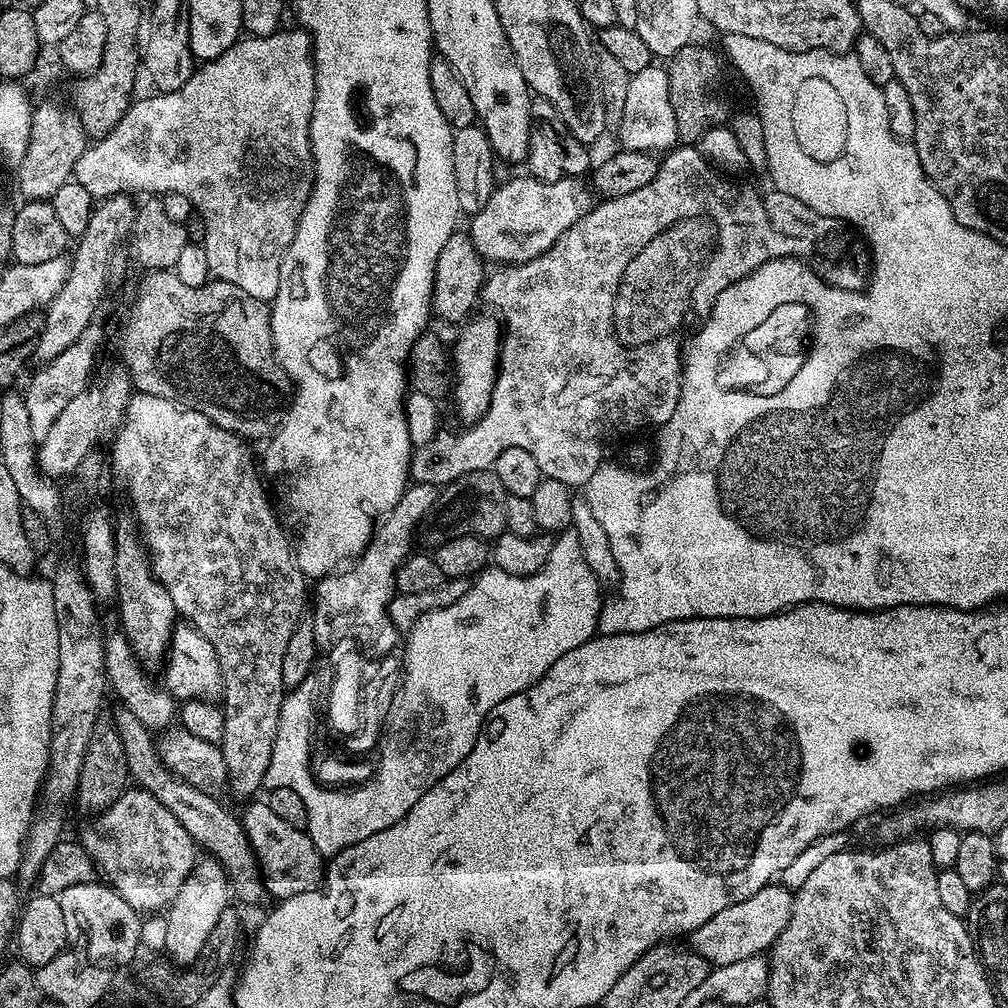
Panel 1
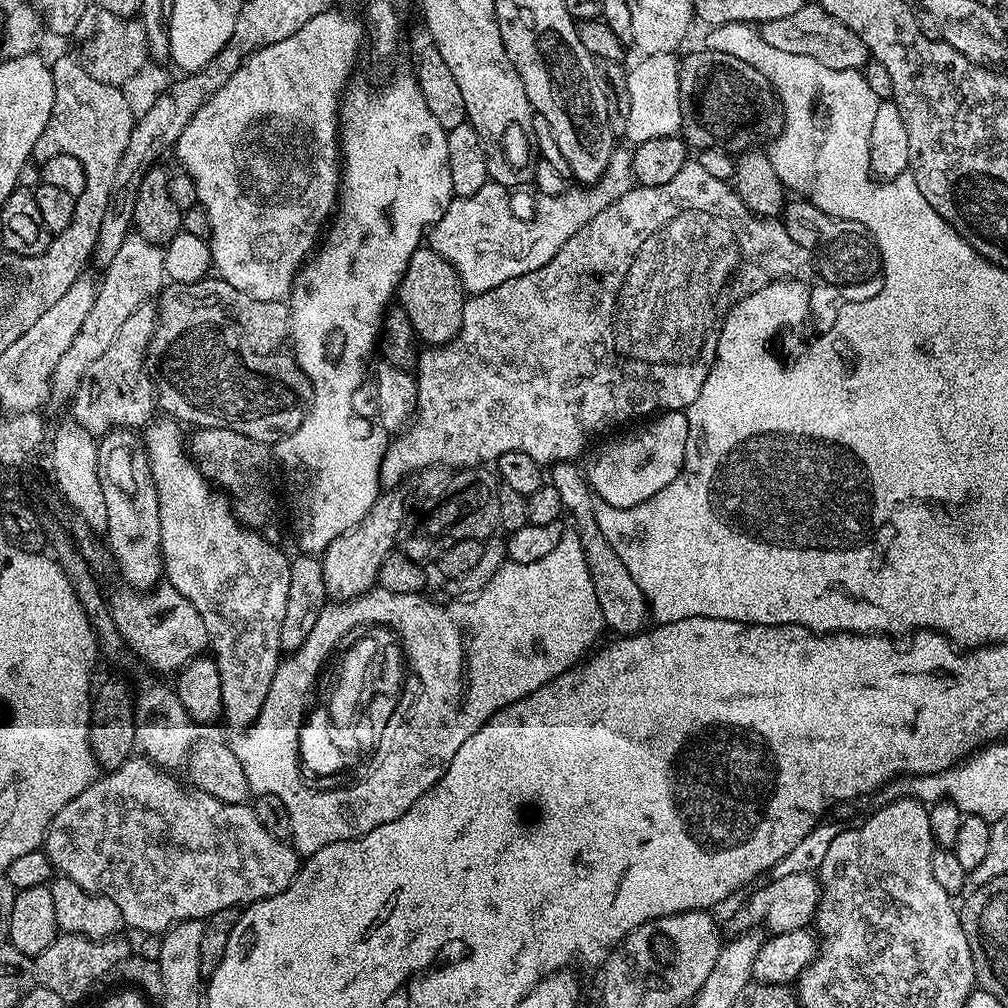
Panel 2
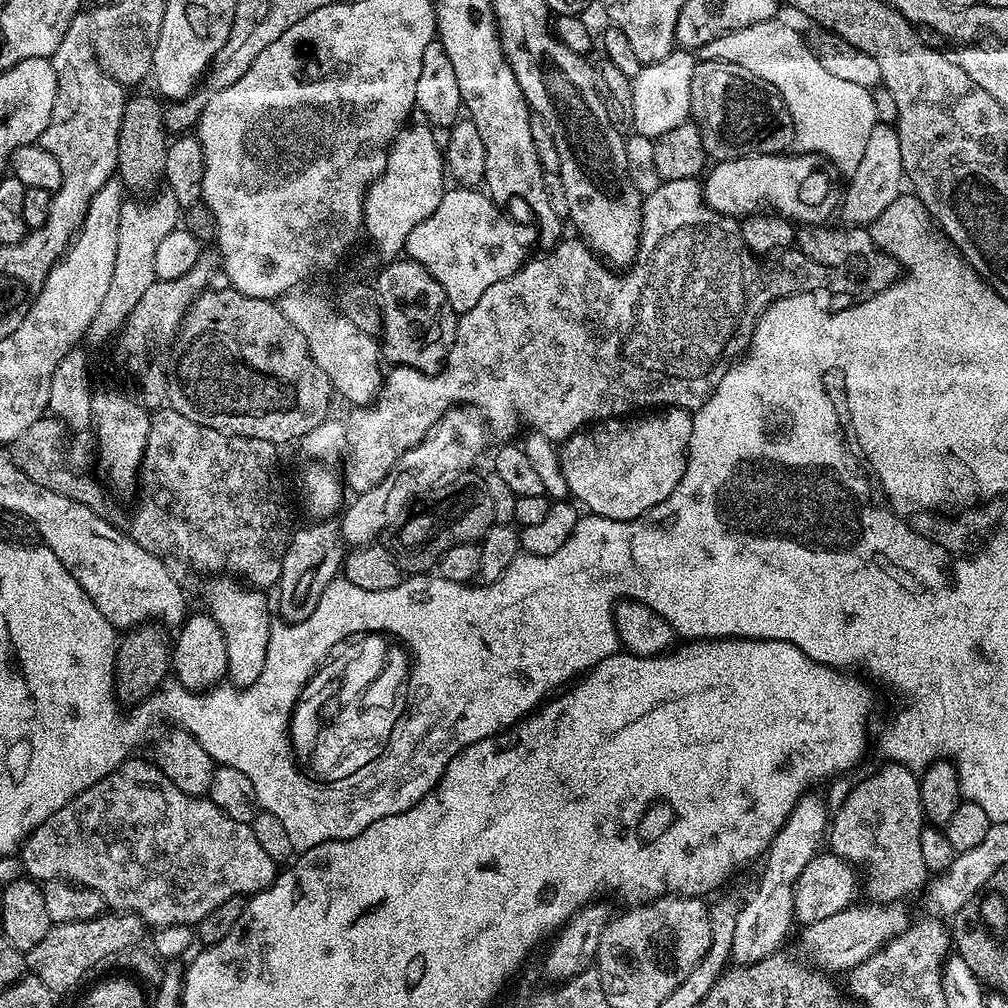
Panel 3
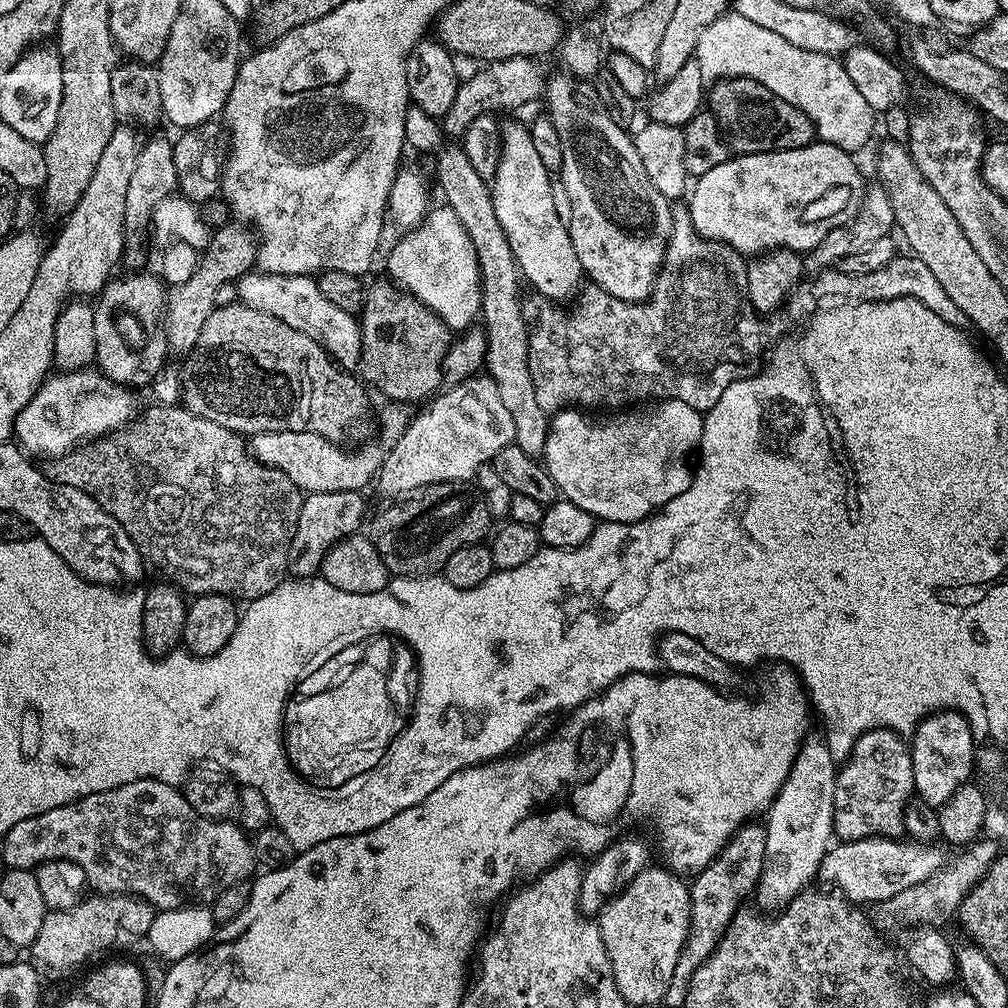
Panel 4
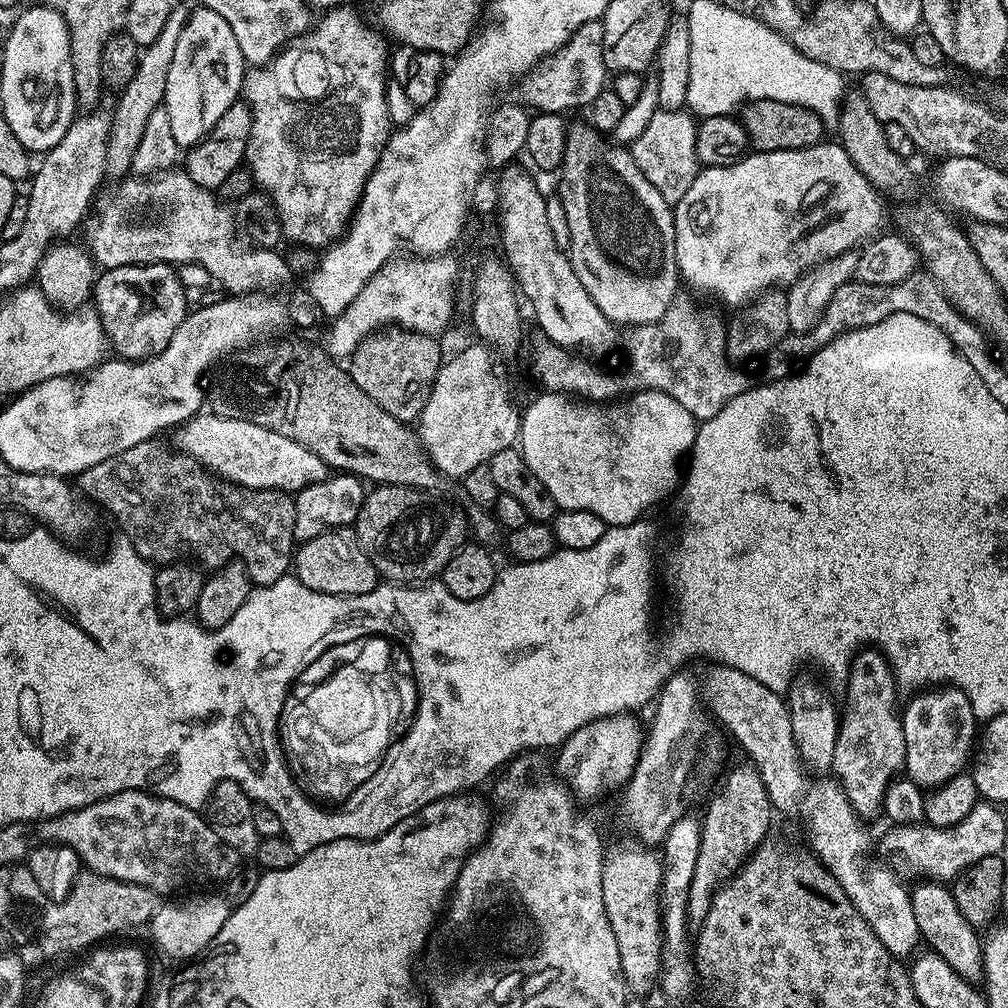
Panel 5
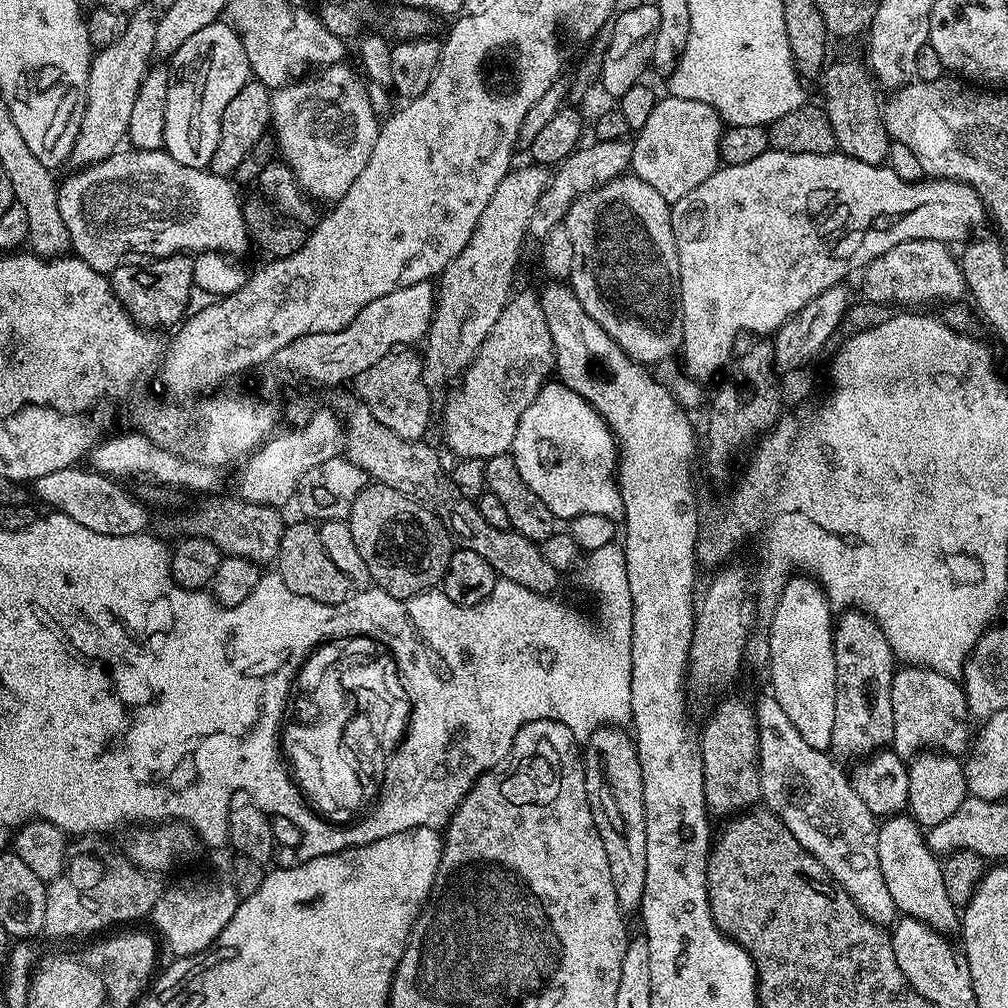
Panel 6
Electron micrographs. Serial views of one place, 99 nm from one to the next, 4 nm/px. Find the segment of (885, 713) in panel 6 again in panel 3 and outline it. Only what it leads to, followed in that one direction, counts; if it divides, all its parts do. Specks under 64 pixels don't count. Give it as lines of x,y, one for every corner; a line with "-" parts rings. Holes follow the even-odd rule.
891,762
881,765
841,802
837,812
835,809
826,840
832,843
831,855
841,856
862,870
862,888
868,891
869,901
904,902
930,880
920,841
926,827
920,781
906,766

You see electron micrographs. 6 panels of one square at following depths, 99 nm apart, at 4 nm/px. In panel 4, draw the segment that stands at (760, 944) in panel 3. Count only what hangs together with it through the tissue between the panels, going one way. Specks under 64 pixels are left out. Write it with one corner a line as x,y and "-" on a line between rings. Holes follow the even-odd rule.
813,738
805,739
804,743
801,744
800,749
798,750
798,754
796,755
794,766
790,770
790,774
786,778
786,782
782,786
782,790
779,792
778,795
776,795
775,800
773,800
771,806
768,808
766,813
766,823
764,824
764,833
766,834
766,858
764,859
764,865
762,866
760,881
756,883
754,900
757,900
757,902
761,904
761,906
759,905
759,907
768,914
775,914
779,912
780,909
786,907
789,902
791,902
791,900
793,900
793,898
797,896
798,893
805,891
805,889
807,889
809,885
811,885
808,884
811,882
811,880
815,881
817,879
822,858
828,852
828,849
834,840
832,827
834,826
834,790
836,789
836,773
838,771
838,762
830,754
827,743
825,743
823,739
812,739

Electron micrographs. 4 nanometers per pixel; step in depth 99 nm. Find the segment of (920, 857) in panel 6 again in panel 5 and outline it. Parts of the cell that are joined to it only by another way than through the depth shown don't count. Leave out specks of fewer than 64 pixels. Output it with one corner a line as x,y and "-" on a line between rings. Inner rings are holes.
920,882
917,888
911,889
914,906
914,922
918,922
920,939
931,951
947,962
954,974
962,974
962,978
976,982
984,975
984,947
982,936
977,925
966,922
962,918
962,910
958,910
958,902
954,902
951,887
940,882

